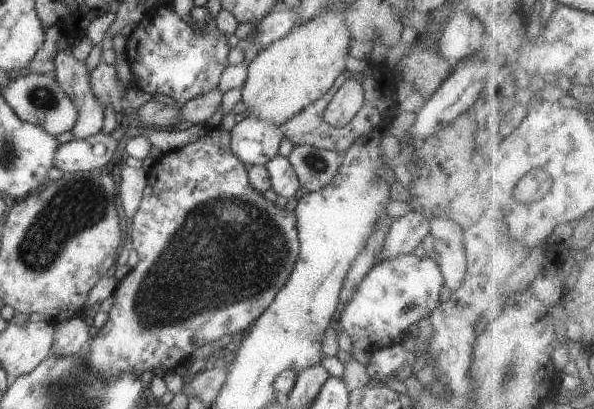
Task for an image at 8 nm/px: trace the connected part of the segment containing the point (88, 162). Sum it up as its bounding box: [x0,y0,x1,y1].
[53,132,118,173]

